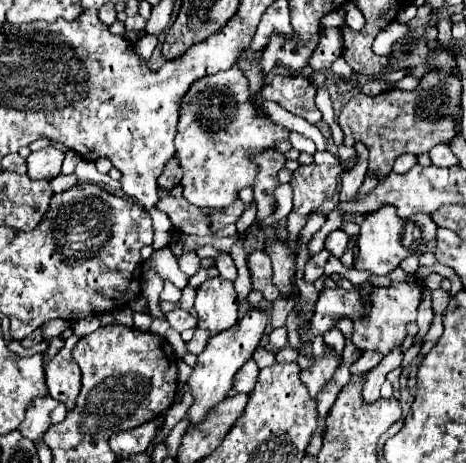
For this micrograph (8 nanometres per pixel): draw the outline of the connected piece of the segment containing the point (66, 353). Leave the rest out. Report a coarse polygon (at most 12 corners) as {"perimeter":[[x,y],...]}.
{"perimeter":[[78,336],[44,362],[48,392],[74,408],[80,392],[80,366],[72,358]]}

